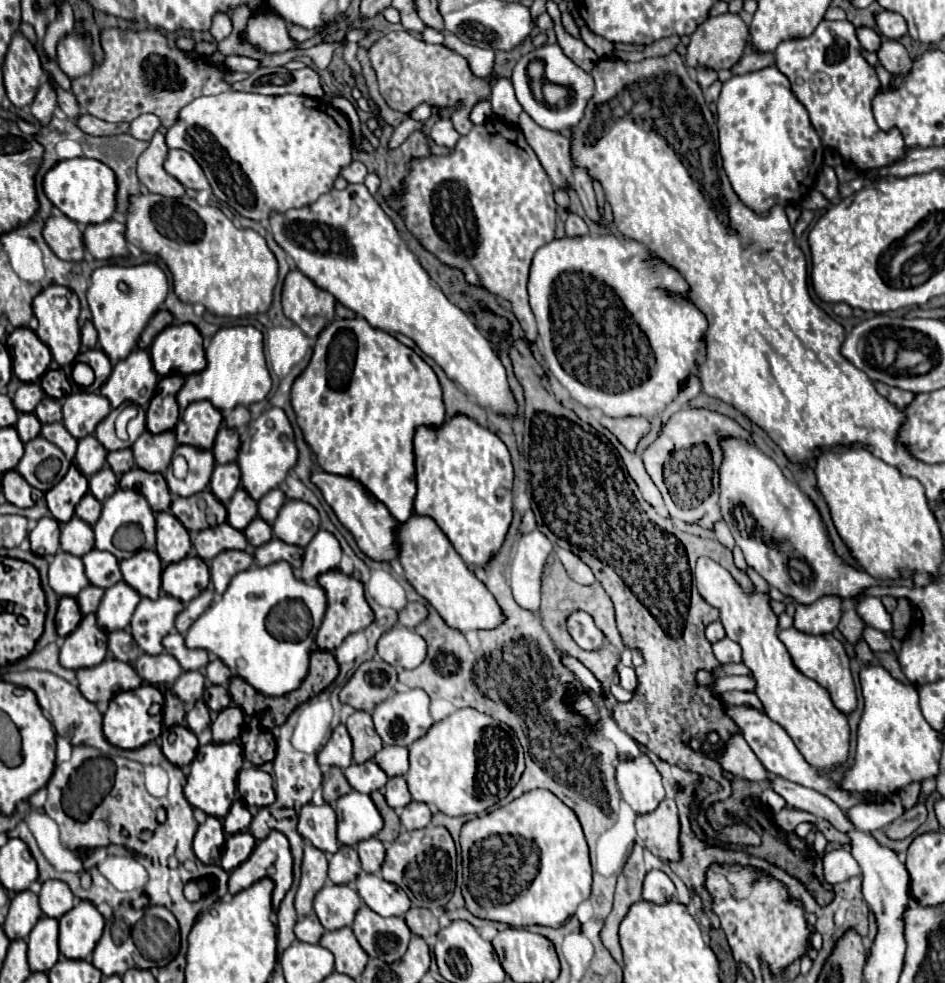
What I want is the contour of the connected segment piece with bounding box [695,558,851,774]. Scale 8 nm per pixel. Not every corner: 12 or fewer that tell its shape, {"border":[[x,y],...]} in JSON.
{"border":[[711,558],[699,594],[743,648],[765,714],[819,774],[849,756],[829,692],[777,638],[767,594]]}

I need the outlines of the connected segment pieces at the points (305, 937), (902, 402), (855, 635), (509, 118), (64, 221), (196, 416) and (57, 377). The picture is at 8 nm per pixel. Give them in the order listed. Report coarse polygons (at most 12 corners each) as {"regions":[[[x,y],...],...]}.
{"regions":[[[315,912],[295,924],[295,936],[301,942],[319,944],[325,928]],[[873,382],[875,390],[897,408],[905,408],[915,398],[913,392]],[[845,600],[839,632],[855,646],[863,638],[865,622]],[[499,78],[491,94],[493,118],[511,126],[523,108],[509,78]],[[49,216],[41,230],[61,260],[83,260],[81,226]],[[207,400],[185,408],[175,426],[179,444],[211,448],[223,422]],[[61,368],[39,378],[47,396],[65,398],[71,394],[71,382]]]}

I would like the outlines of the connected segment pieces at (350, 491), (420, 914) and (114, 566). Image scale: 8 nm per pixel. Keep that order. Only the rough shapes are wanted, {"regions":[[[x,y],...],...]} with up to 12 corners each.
{"regions":[[[313,470],[339,522],[373,560],[397,556],[397,522],[359,480]],[[409,908],[405,922],[425,940],[439,932],[427,908]],[[93,548],[83,556],[89,582],[111,588],[121,580],[111,552]]]}

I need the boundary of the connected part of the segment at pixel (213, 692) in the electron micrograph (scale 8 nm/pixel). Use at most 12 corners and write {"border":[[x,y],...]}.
{"border":[[209,684],[205,702],[213,712],[221,712],[231,704],[225,686]]}

